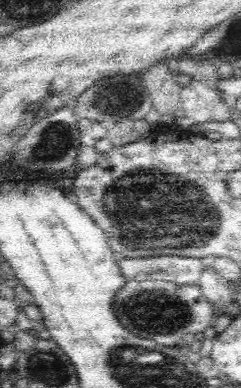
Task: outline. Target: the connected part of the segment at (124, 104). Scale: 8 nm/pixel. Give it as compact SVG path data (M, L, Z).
M122 75L122 77L109 77L100 81L98 85L90 87L86 93L77 97L78 101L73 104L76 118L88 119L104 124L110 131L112 124L118 124L126 119L142 121L145 115L152 111L151 97L146 86L143 84L141 75Z

